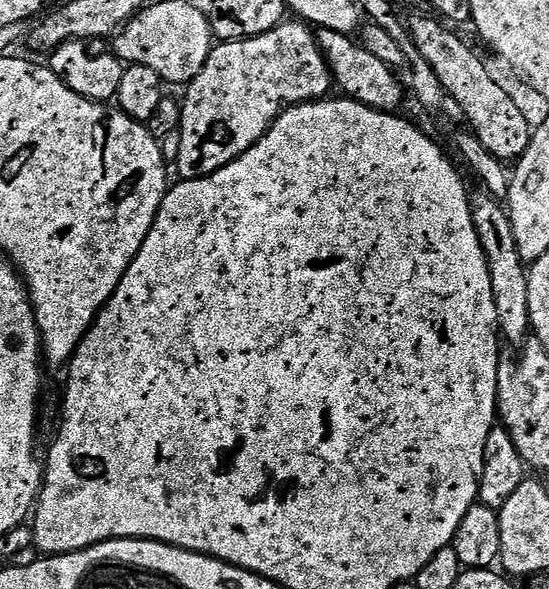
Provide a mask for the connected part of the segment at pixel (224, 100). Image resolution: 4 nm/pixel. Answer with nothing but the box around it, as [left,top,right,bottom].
[176,18,333,180]

